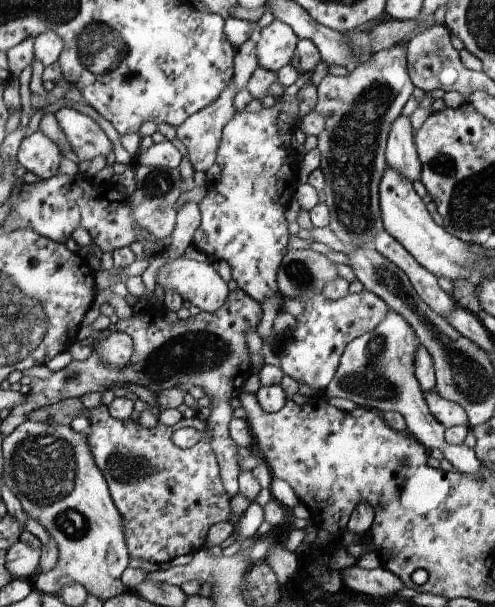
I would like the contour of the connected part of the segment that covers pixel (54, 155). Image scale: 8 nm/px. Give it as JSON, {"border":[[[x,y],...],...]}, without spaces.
{"border":[[[40,131],[27,136],[18,151],[18,164],[42,179],[59,174],[62,158],[59,148]]]}

